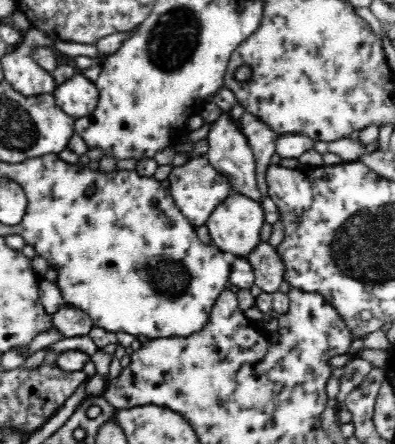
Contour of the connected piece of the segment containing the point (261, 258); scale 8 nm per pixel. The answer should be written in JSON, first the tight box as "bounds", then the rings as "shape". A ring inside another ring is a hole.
{"bounds":[246,239,283,293],"shape":[[[260,239],[246,258],[254,269],[254,283],[267,293],[279,292],[283,283],[283,264],[274,245]]]}

